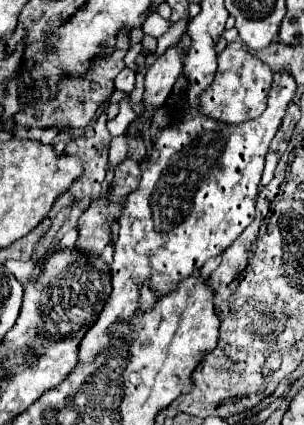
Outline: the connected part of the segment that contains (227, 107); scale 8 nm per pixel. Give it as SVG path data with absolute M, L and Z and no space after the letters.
M236 40L220 52L218 72L214 76L214 82L198 98L198 110L202 116L208 116L218 122L226 122L226 124L238 124L244 120L252 120L266 110L268 90L272 86L274 72L270 70L270 66L260 62L244 48L246 46L240 40Z

